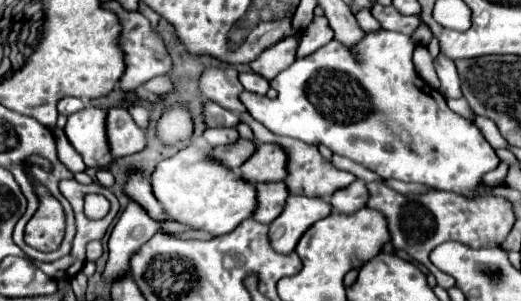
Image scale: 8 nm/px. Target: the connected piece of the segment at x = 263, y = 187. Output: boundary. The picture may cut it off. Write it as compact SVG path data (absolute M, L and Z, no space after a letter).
M282 181L278 183L258 183L258 207L254 209L254 219L258 223L272 223L284 209L288 191Z

